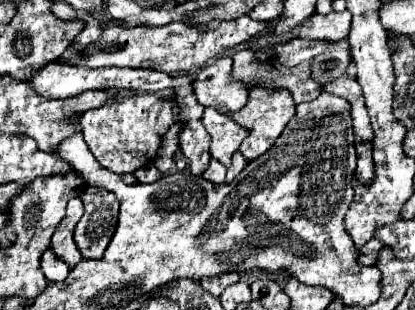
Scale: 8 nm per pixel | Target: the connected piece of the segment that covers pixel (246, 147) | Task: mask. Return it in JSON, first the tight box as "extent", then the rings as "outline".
{"extent":[231,85,295,161],"outline":[[[255,85],[249,89],[249,101],[247,105],[235,113],[235,117],[231,117],[235,123],[243,125],[247,129],[247,137],[243,139],[239,151],[243,153],[243,157],[247,157],[247,161],[259,157],[263,151],[267,151],[275,139],[281,135],[281,131],[285,129],[285,125],[289,123],[289,119],[295,115],[295,101],[291,97],[291,93],[287,89],[271,89],[271,87],[261,87]]]}

